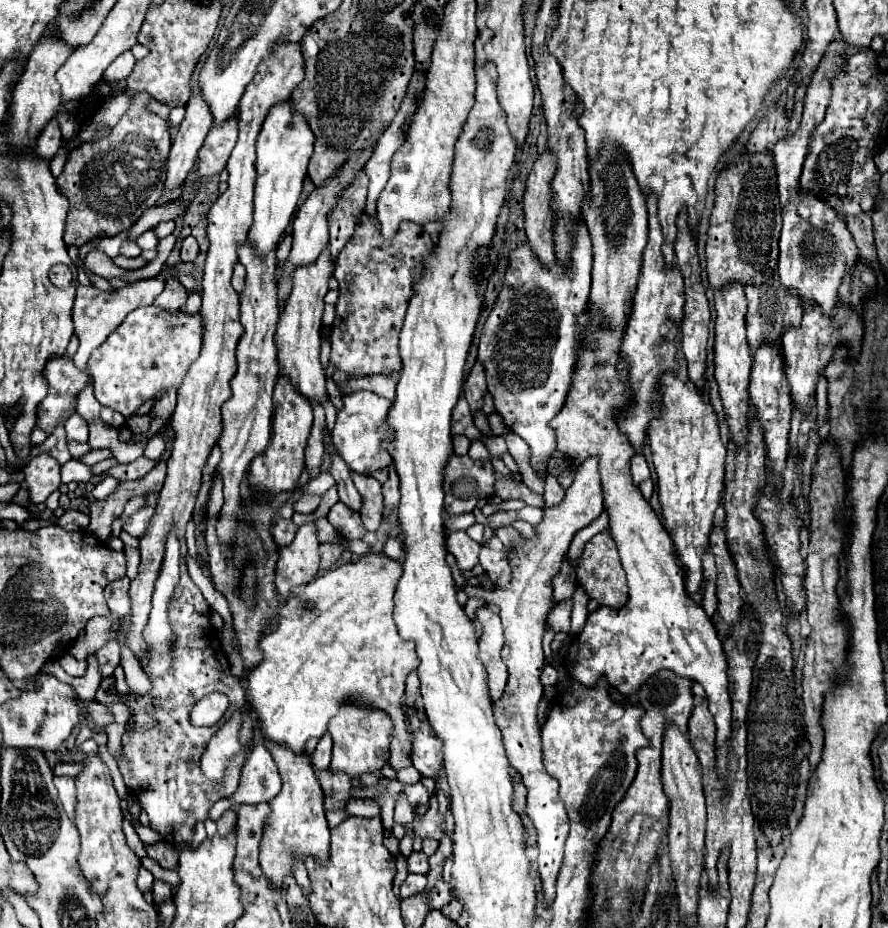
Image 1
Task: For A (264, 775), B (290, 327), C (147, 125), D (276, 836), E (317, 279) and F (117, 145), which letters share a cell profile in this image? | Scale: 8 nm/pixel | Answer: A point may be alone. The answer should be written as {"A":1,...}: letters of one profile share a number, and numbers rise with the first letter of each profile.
{"A":1,"B":2,"C":3,"D":4,"E":2,"F":3}

